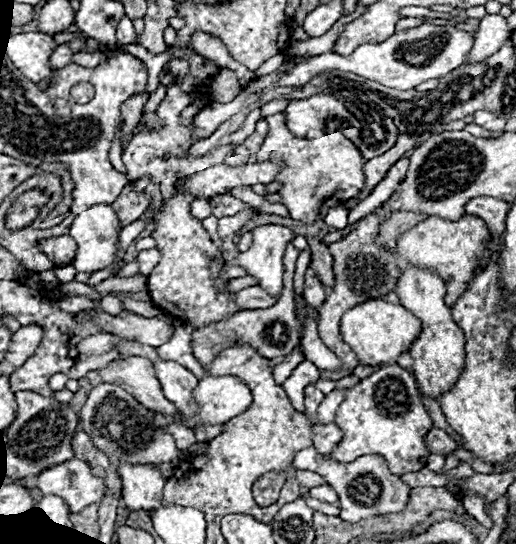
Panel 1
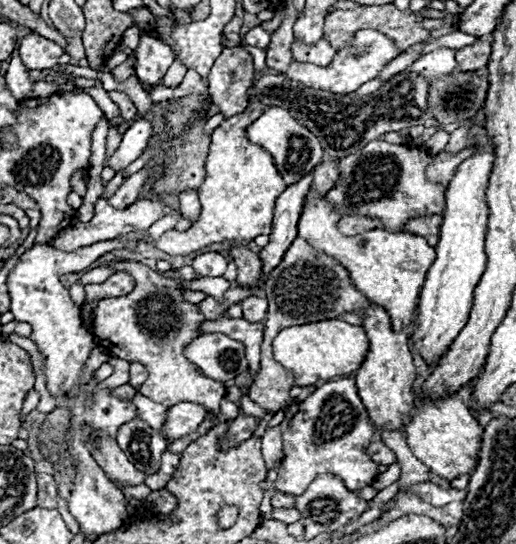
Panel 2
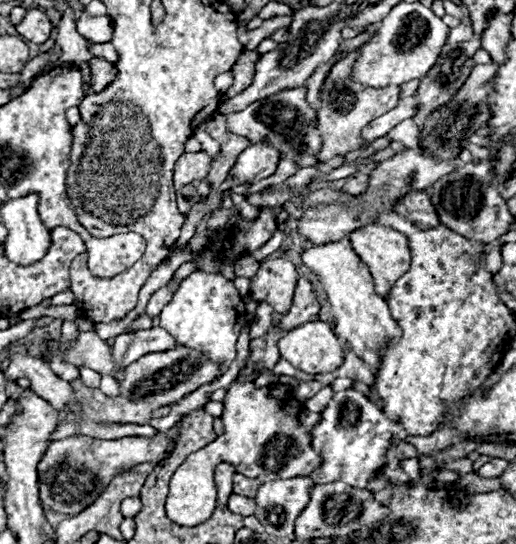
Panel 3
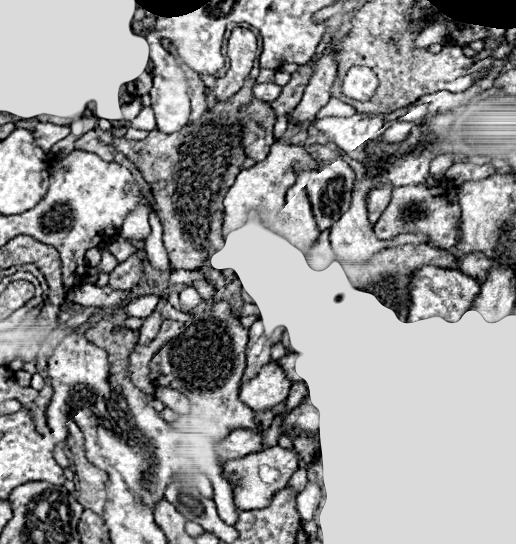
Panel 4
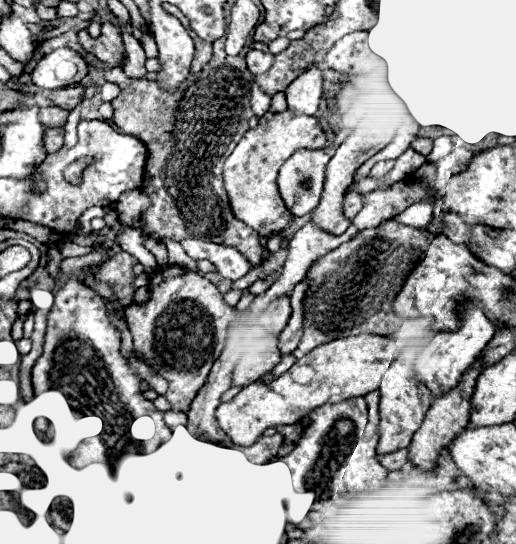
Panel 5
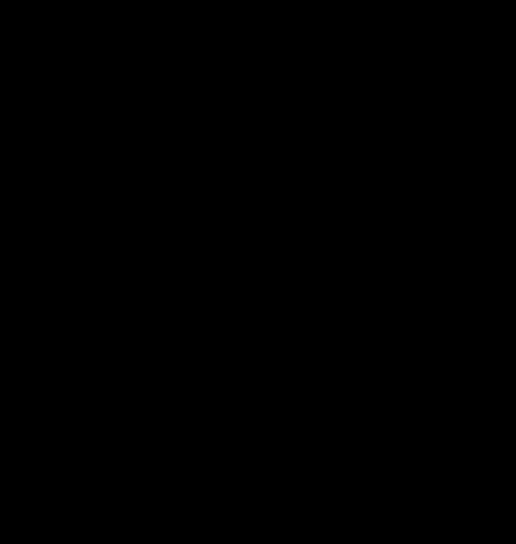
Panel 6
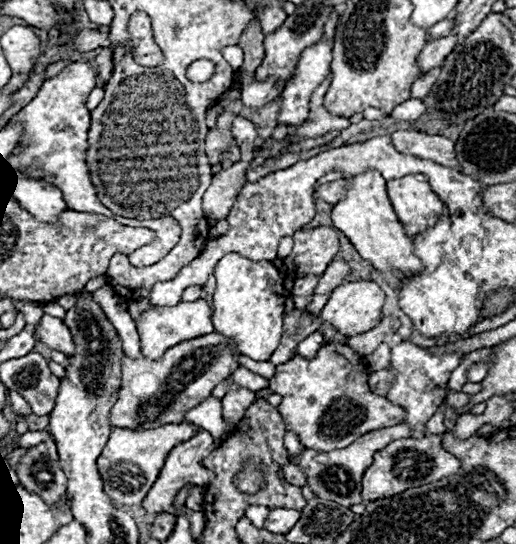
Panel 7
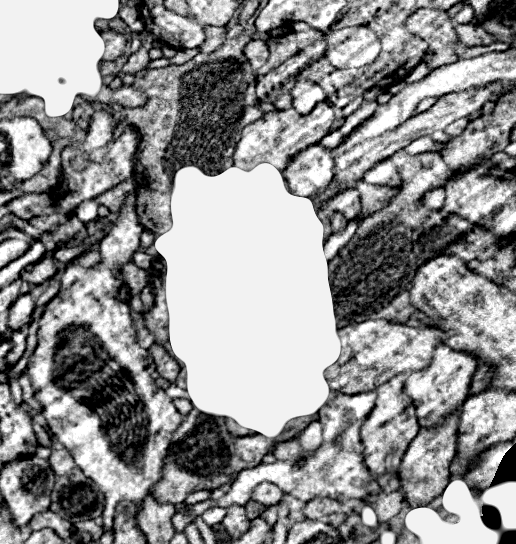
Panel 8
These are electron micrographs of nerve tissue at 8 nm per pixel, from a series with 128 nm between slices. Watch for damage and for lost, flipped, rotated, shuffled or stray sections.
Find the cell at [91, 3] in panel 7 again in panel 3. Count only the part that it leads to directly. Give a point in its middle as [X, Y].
[98, 31]

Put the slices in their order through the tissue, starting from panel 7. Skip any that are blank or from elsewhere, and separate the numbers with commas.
7, 3, 1, 2, 4, 5, 8

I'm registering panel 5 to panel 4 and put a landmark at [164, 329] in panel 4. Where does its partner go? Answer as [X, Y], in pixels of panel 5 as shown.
[159, 293]

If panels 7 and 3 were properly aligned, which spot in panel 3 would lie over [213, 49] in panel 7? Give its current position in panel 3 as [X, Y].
[195, 74]

